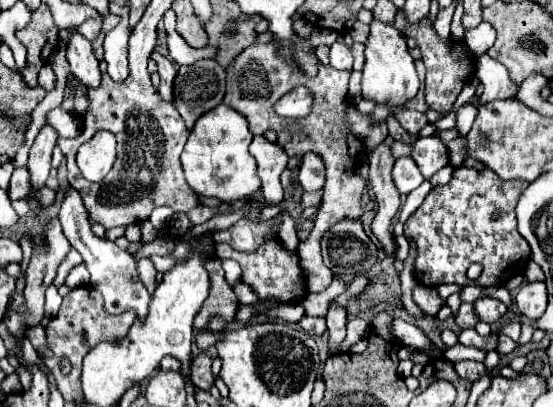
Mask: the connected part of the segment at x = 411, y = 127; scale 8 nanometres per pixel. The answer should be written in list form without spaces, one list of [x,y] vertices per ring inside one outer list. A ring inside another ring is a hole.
[[[400,108],[400,112],[392,112],[392,116],[402,124],[402,128],[410,136],[416,136],[416,132],[428,124],[428,120],[424,118],[424,114],[416,112],[416,110],[404,110],[404,108]]]

